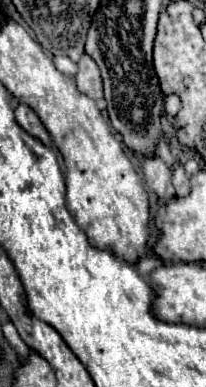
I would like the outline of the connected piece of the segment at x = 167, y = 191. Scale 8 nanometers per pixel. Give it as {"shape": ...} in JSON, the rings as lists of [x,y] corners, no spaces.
{"shape":[[[146,157],[142,161],[144,165],[144,179],[146,185],[162,199],[172,199],[174,197],[174,187],[172,187],[172,177],[166,167],[166,163],[160,157]]]}

